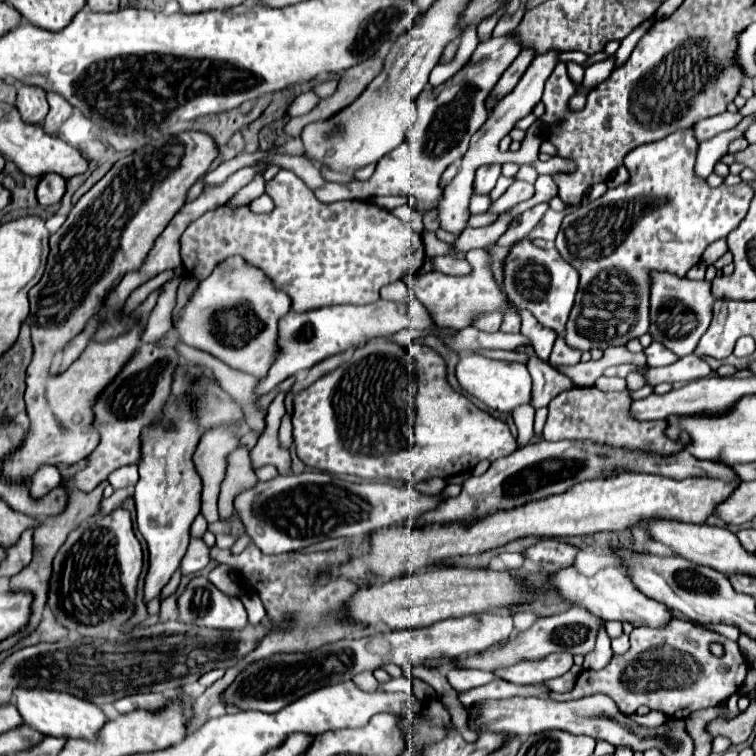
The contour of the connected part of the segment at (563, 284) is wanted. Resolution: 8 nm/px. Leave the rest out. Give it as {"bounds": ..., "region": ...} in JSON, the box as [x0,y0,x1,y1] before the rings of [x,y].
{"bounds":[504,240,578,334],"region":[[[520,240],[506,258],[504,290],[520,310],[530,310],[542,326],[562,334],[578,292],[578,272],[568,262],[564,262],[554,248],[542,250],[528,240]]]}

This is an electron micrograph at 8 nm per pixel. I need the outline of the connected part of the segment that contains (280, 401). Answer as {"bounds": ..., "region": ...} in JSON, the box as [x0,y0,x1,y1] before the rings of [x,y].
{"bounds":[250,392,290,474],"region":[[[278,392],[274,396],[274,400],[270,402],[268,406],[268,416],[266,416],[266,432],[258,438],[254,450],[250,452],[252,454],[252,470],[256,472],[258,468],[266,466],[266,464],[272,464],[278,468],[280,474],[288,474],[290,472],[290,452],[288,450],[282,450],[280,448],[280,442],[278,442],[278,428],[280,428],[280,420],[286,412],[284,408],[284,398],[286,398],[286,392]]]}

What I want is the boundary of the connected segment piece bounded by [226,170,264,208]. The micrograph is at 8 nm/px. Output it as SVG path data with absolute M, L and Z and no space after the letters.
M264 170L260 174L256 174L254 180L250 180L250 184L246 184L226 206L242 208L242 206L248 206L252 200L256 200L262 194L264 194Z

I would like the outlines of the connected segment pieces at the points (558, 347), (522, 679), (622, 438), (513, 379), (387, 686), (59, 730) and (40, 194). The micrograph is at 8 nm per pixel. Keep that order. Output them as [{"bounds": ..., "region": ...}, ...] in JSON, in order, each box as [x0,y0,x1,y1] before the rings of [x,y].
[{"bounds":[548,336,582,364],"region":[[[558,336],[556,342],[554,342],[554,348],[552,348],[552,356],[550,356],[548,362],[550,364],[578,364],[580,356],[582,356],[580,350],[568,348],[568,344],[564,342],[564,338]]]},{"bounds":[494,652,572,684],"region":[[[560,652],[546,656],[544,660],[520,660],[512,668],[500,668],[500,672],[494,674],[512,684],[540,684],[566,674],[570,668],[572,654]]]},{"bounds":[544,372,688,456],"region":[[[632,372],[626,378],[626,390],[622,390],[622,392],[602,392],[596,386],[570,388],[570,390],[560,392],[548,404],[548,418],[546,418],[546,424],[544,424],[544,440],[548,440],[548,442],[556,442],[556,440],[596,440],[600,444],[616,444],[616,448],[658,452],[658,456],[668,456],[672,452],[682,452],[684,444],[688,444],[688,436],[684,436],[684,440],[668,440],[668,436],[666,436],[666,420],[638,421],[630,416],[630,404],[632,404],[630,394],[634,390],[642,388],[642,386],[644,386],[642,374]]]},{"bounds":[456,354,532,412],"region":[[[468,354],[468,356],[462,356],[456,364],[456,380],[462,386],[462,390],[476,396],[492,410],[510,412],[514,406],[530,404],[532,378],[528,374],[528,368],[518,362],[502,362],[502,360],[486,358],[482,354]]]},{"bounds":[380,678,411,692],"region":[[[392,678],[386,683],[380,685],[380,688],[389,691],[389,692],[400,692],[408,690],[408,687],[411,686],[411,682],[408,678]]]},{"bounds":[12,688,106,740],"region":[[[16,688],[12,700],[20,716],[26,720],[26,724],[46,736],[92,740],[96,732],[106,724],[106,716],[96,704],[80,700],[78,696],[68,696],[68,692],[64,694],[64,692],[48,692],[46,688]]]},{"bounds":[36,174,66,206],"region":[[[48,174],[48,176],[44,176],[38,182],[36,198],[38,198],[38,204],[52,206],[52,204],[56,204],[56,202],[62,200],[64,192],[66,192],[66,180],[62,180],[62,176]]]}]

